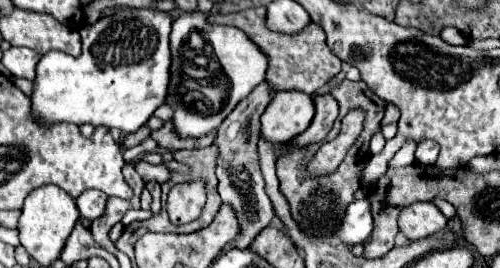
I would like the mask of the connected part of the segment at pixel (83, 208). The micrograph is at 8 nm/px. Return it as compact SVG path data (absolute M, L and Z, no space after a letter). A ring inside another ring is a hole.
M87 190L75 200L75 204L77 204L77 210L79 210L81 218L95 220L105 212L107 196L103 192L99 192L99 190Z

